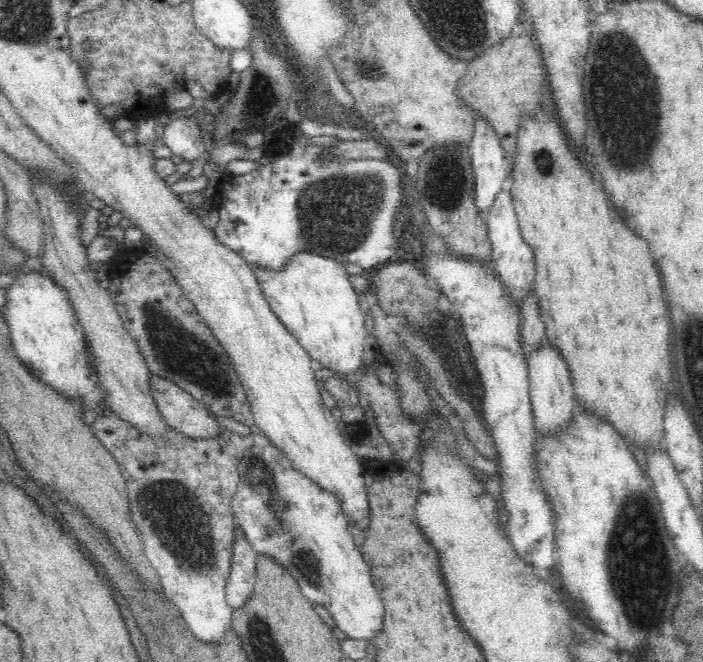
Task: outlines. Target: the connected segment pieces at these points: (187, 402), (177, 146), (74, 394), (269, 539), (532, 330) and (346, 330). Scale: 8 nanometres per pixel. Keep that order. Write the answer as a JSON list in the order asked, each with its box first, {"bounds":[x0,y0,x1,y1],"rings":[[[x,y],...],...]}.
[{"bounds":[150,376,226,438],"rings":[[[160,376],[150,378],[150,393],[168,427],[187,438],[214,438],[226,429],[219,426],[214,414],[202,403]]]},{"bounds":[162,113,206,162],"rings":[[[194,113],[191,116],[170,118],[163,130],[162,144],[171,149],[172,154],[182,156],[192,162],[205,152],[206,146],[196,124]]]},{"bounds":[3,269,108,409],"rings":[[[30,269],[14,274],[14,282],[5,289],[5,297],[3,314],[18,359],[53,390],[71,399],[77,398],[83,408],[102,403],[108,409],[104,391],[98,385],[98,377],[89,359],[84,329],[70,304],[66,289],[54,283],[46,271]]]},{"bounds":[232,441,383,643],"rings":[[[259,441],[248,449],[246,454],[238,461],[238,472],[240,482],[234,493],[232,510],[237,526],[240,526],[242,531],[244,531],[244,537],[250,542],[252,549],[256,551],[256,554],[260,553],[270,555],[276,563],[280,563],[286,571],[290,572],[290,575],[296,579],[304,597],[310,599],[313,603],[322,604],[322,606],[332,614],[336,627],[340,628],[348,638],[352,638],[353,640],[366,640],[371,643],[372,640],[376,638],[375,636],[381,631],[383,625],[383,602],[381,596],[373,585],[370,567],[362,556],[362,553],[357,549],[356,543],[353,541],[351,532],[349,531],[349,526],[347,525],[347,518],[344,516],[338,500],[332,495],[332,493],[328,493],[328,491],[322,489],[322,487],[318,486],[318,483],[314,483],[314,481],[304,475],[304,473],[296,471],[296,469],[292,467],[292,461],[288,459],[286,453],[284,453],[282,449],[269,444],[269,442]]]},{"bounds":[519,289,547,356],"rings":[[[528,289],[523,301],[519,306],[521,309],[520,343],[524,350],[524,356],[535,348],[538,348],[547,340],[545,335],[544,321],[538,307],[538,297],[533,289]]]},{"bounds":[253,251,367,377],"rings":[[[298,251],[283,267],[254,267],[253,271],[270,308],[316,366],[338,377],[362,368],[362,346],[367,337],[364,313],[343,263],[318,253]]]}]

